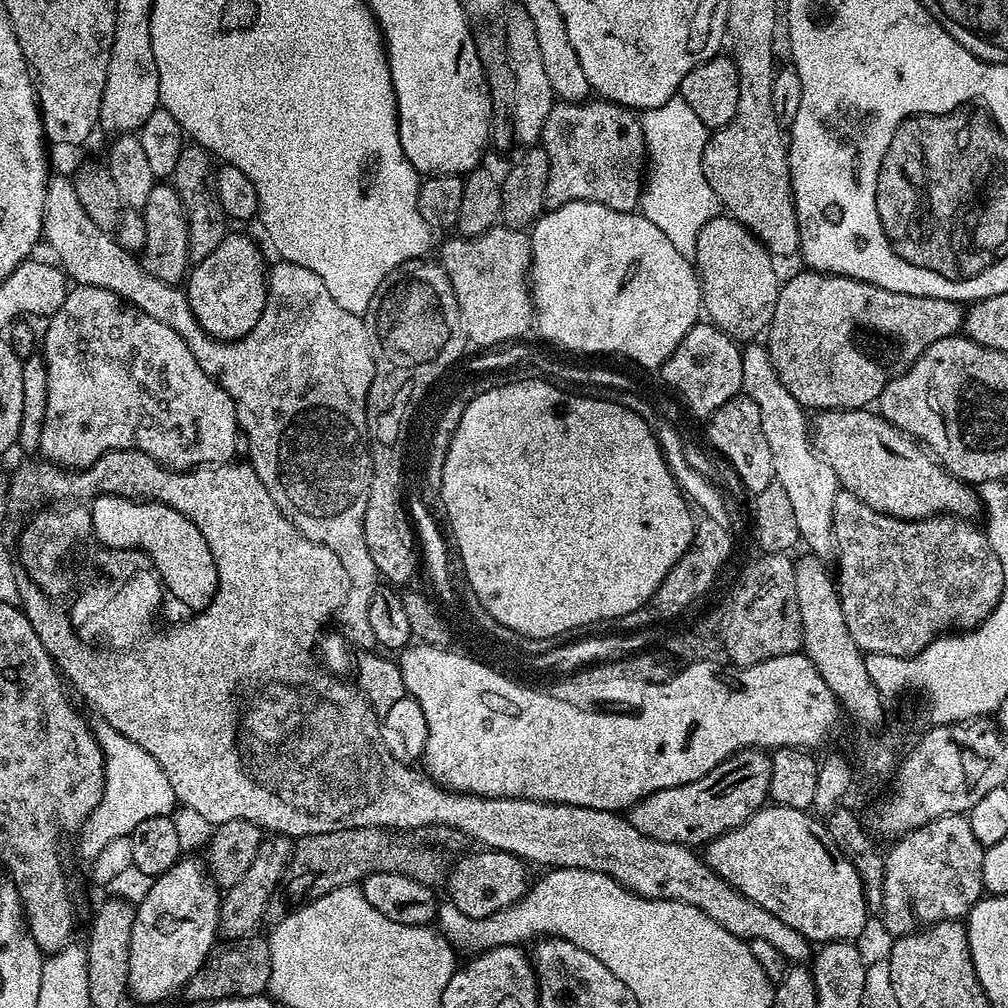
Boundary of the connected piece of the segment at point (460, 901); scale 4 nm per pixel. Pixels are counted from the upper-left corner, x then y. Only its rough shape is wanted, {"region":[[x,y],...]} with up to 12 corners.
{"region":[[466,853],[446,872],[447,899],[472,920],[523,900],[519,856]]}

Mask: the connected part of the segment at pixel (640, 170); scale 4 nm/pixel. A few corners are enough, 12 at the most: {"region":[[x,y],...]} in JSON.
{"region":[[553,103],[545,209],[635,212],[646,183],[637,113]]}

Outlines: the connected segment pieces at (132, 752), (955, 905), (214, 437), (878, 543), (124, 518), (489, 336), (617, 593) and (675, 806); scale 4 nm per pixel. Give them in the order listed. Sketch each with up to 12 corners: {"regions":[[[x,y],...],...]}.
{"regions":[[[103,722],[102,800],[78,833],[86,862],[146,818],[172,816],[174,786],[138,742]],[[967,815],[884,857],[884,928],[908,936],[967,917],[985,891]],[[76,286],[39,455],[227,464],[236,404],[166,322]],[[836,495],[861,652],[913,656],[994,611],[1006,573],[959,516]],[[95,496],[101,547],[147,553],[201,611],[217,588],[205,536],[164,503]],[[507,226],[444,244],[465,337],[534,328],[532,241]],[[471,397],[438,487],[548,639],[652,599],[693,509],[641,413]],[[741,750],[627,809],[658,842],[706,846],[765,807],[772,757]]]}

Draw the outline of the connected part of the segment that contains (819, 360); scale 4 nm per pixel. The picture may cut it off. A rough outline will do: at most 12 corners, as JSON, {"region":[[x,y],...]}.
{"region":[[849,276],[779,285],[766,347],[806,410],[868,408],[965,309]]}

